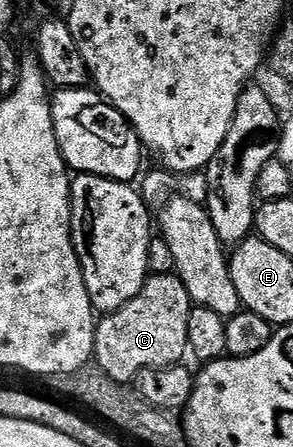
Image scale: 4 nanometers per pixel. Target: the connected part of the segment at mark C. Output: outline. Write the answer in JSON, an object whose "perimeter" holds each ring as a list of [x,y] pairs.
{"perimeter":[[[167,273],[161,277],[152,275],[144,282],[142,291],[130,299],[116,313],[109,313],[99,318],[96,327],[96,351],[94,361],[98,368],[110,379],[121,383],[135,382],[136,376],[144,369],[161,369],[185,360],[189,352],[188,324],[190,311],[194,308],[186,287],[179,277]]]}

